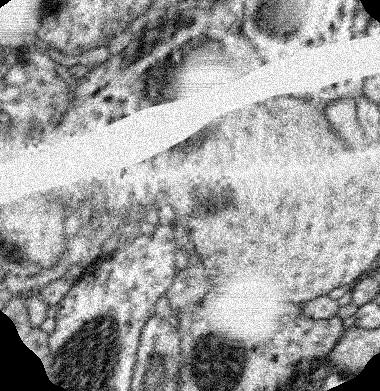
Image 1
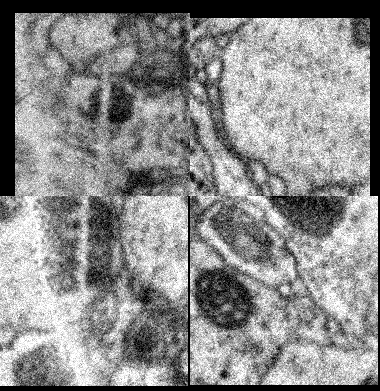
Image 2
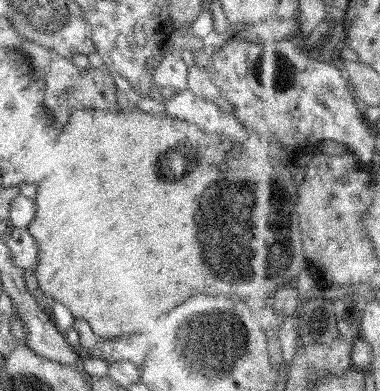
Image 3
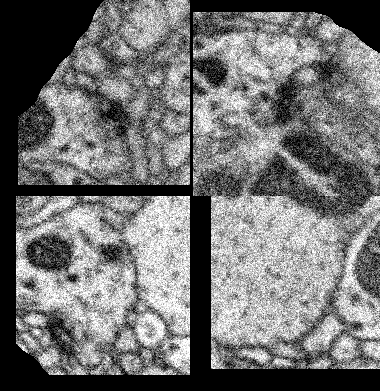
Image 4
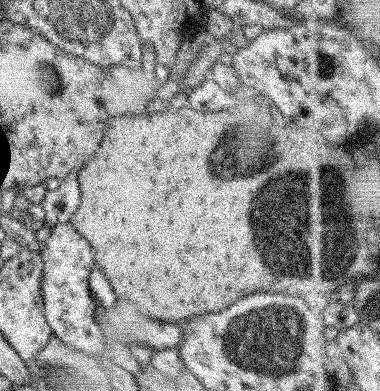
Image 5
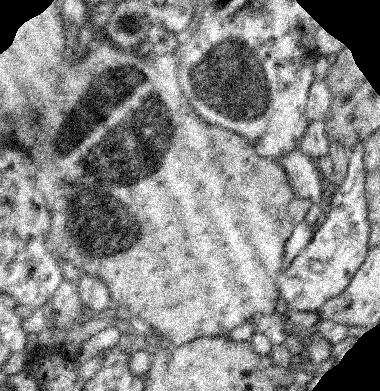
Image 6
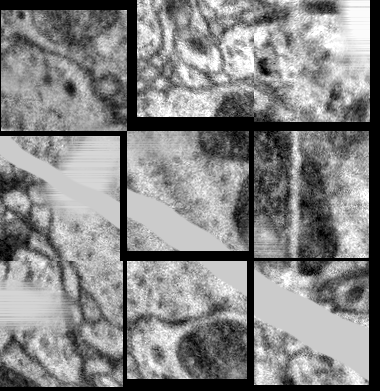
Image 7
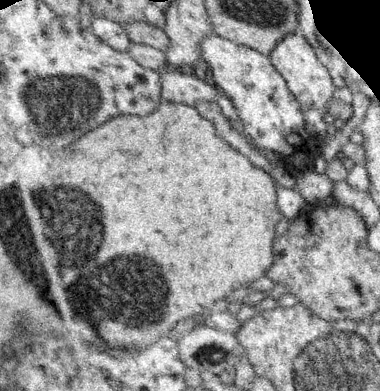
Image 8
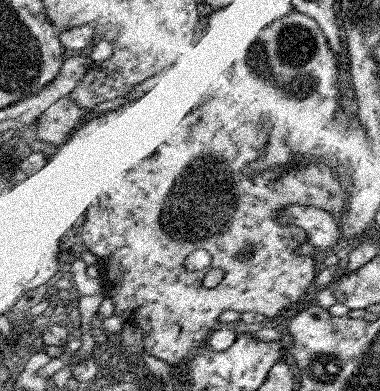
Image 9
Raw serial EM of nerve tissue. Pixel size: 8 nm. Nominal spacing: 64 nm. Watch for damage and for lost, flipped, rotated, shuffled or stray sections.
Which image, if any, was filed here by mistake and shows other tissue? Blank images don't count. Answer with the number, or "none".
9

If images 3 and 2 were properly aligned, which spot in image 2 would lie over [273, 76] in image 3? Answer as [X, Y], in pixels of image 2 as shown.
[110, 106]

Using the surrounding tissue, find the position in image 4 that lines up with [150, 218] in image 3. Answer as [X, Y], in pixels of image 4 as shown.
[259, 229]

